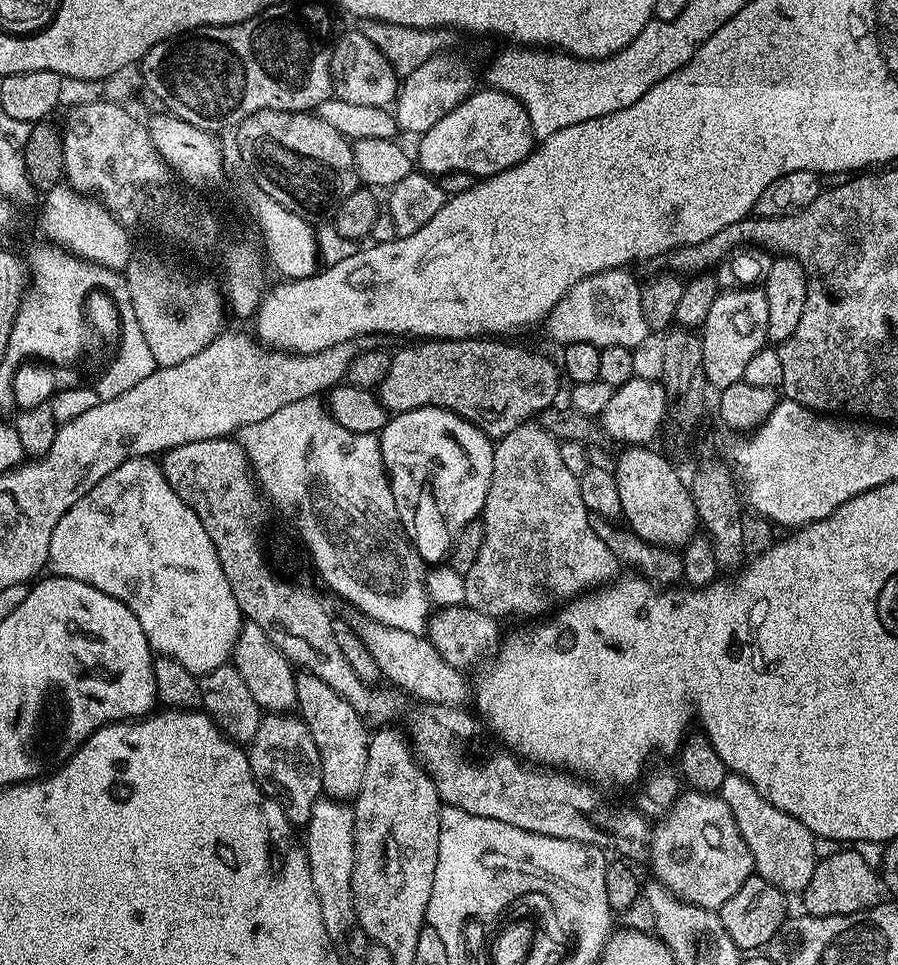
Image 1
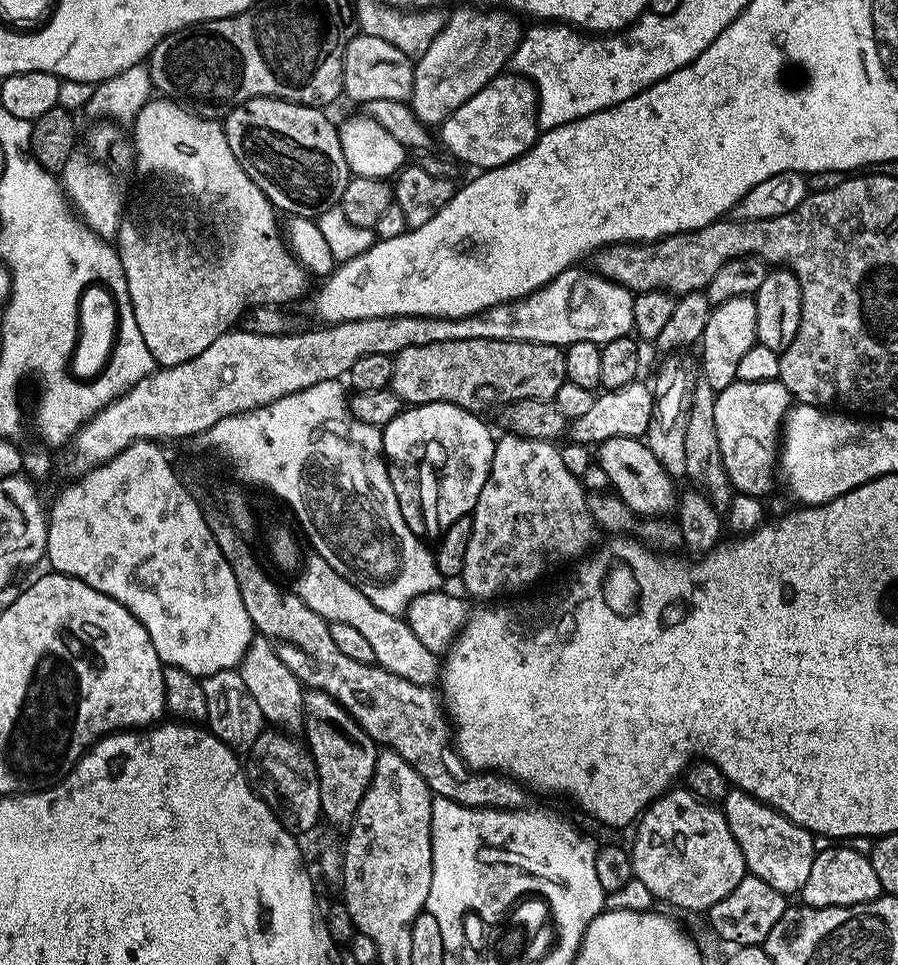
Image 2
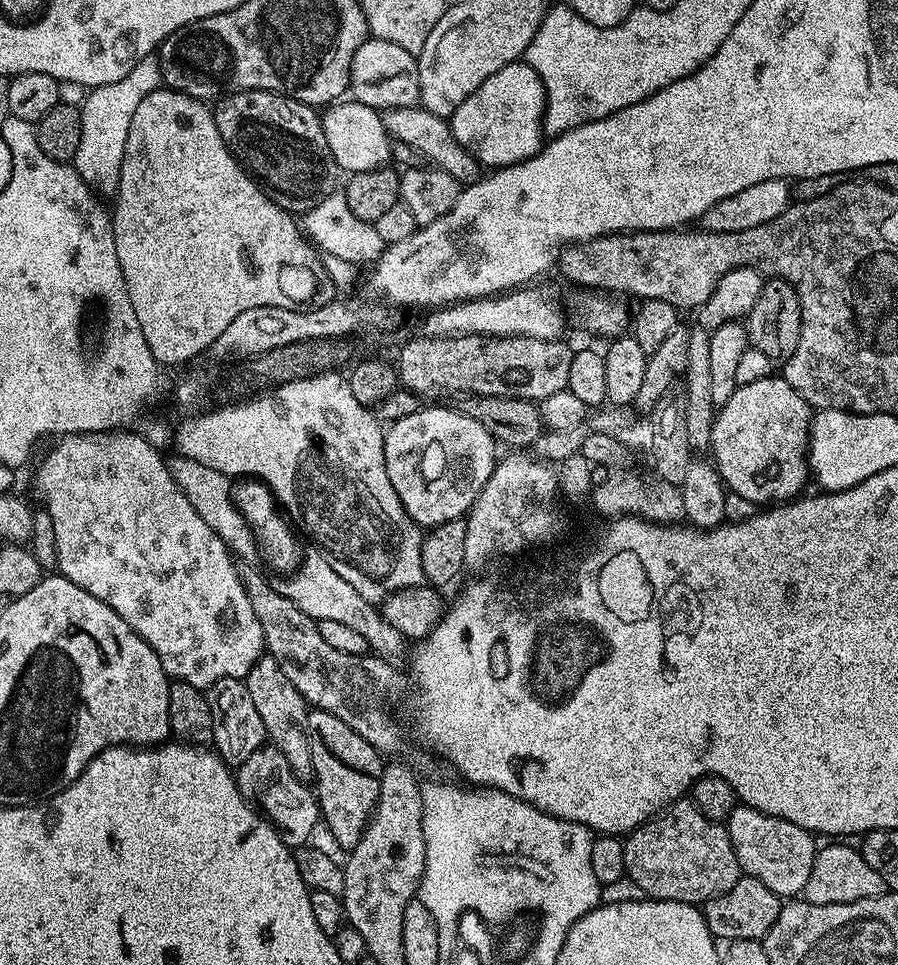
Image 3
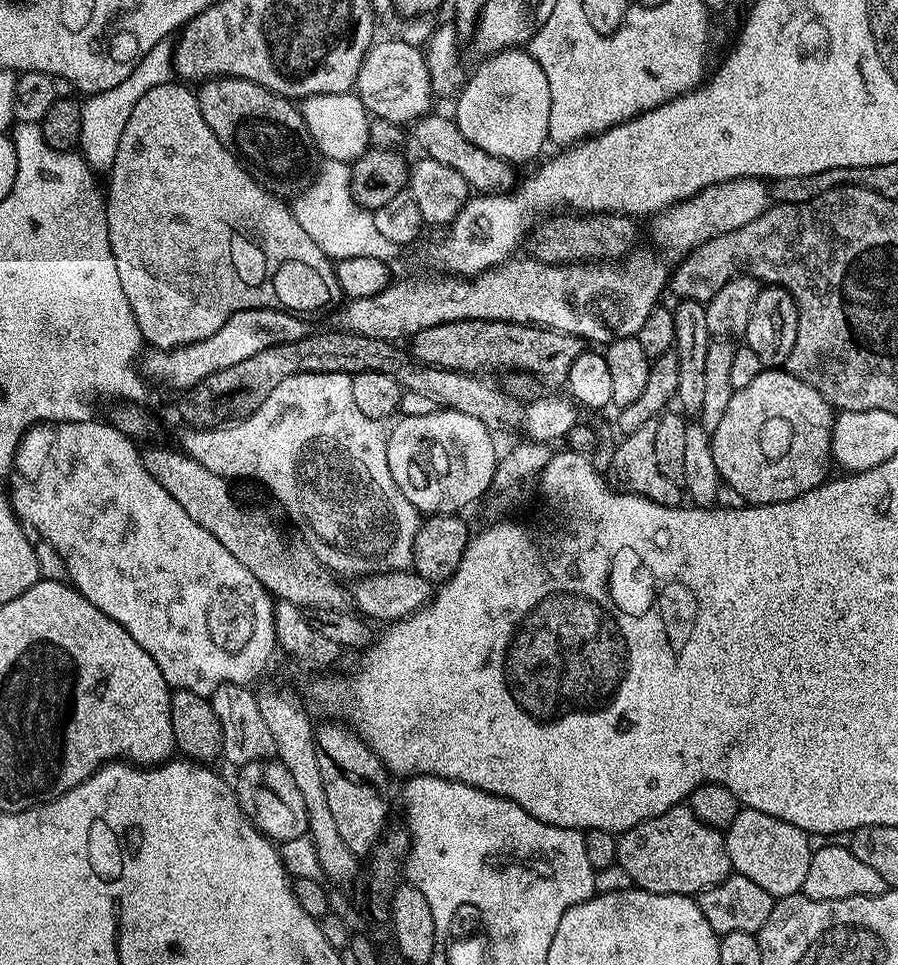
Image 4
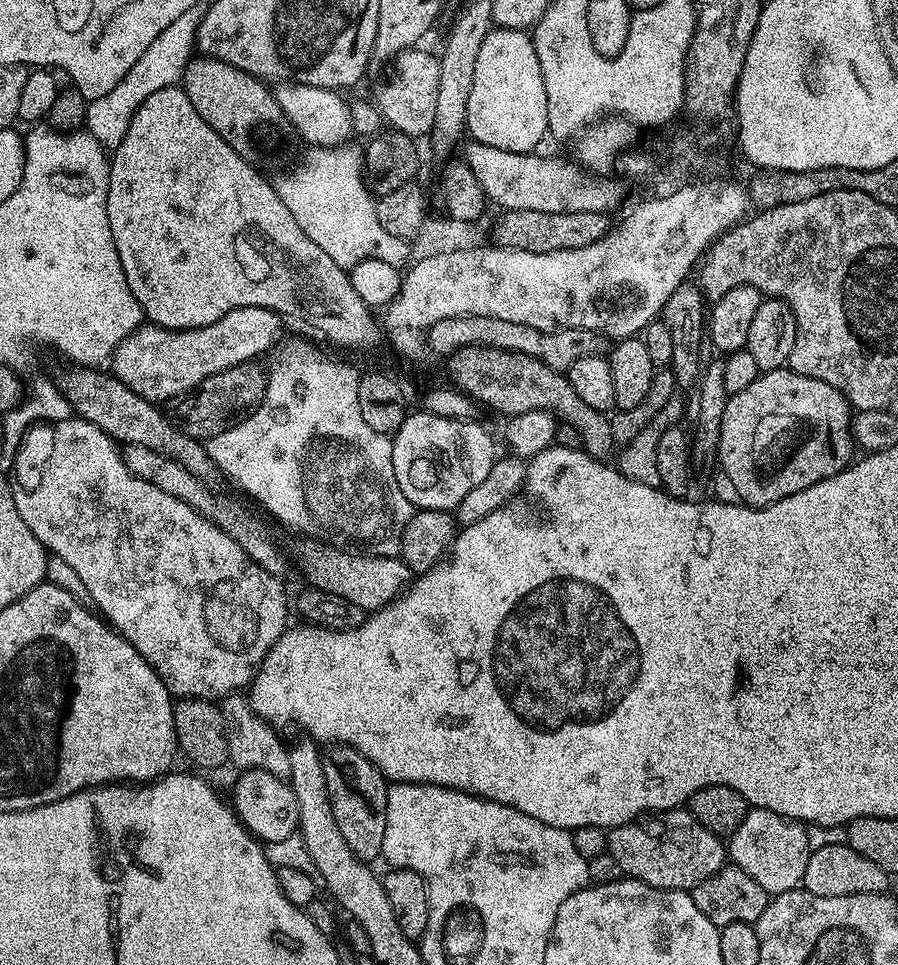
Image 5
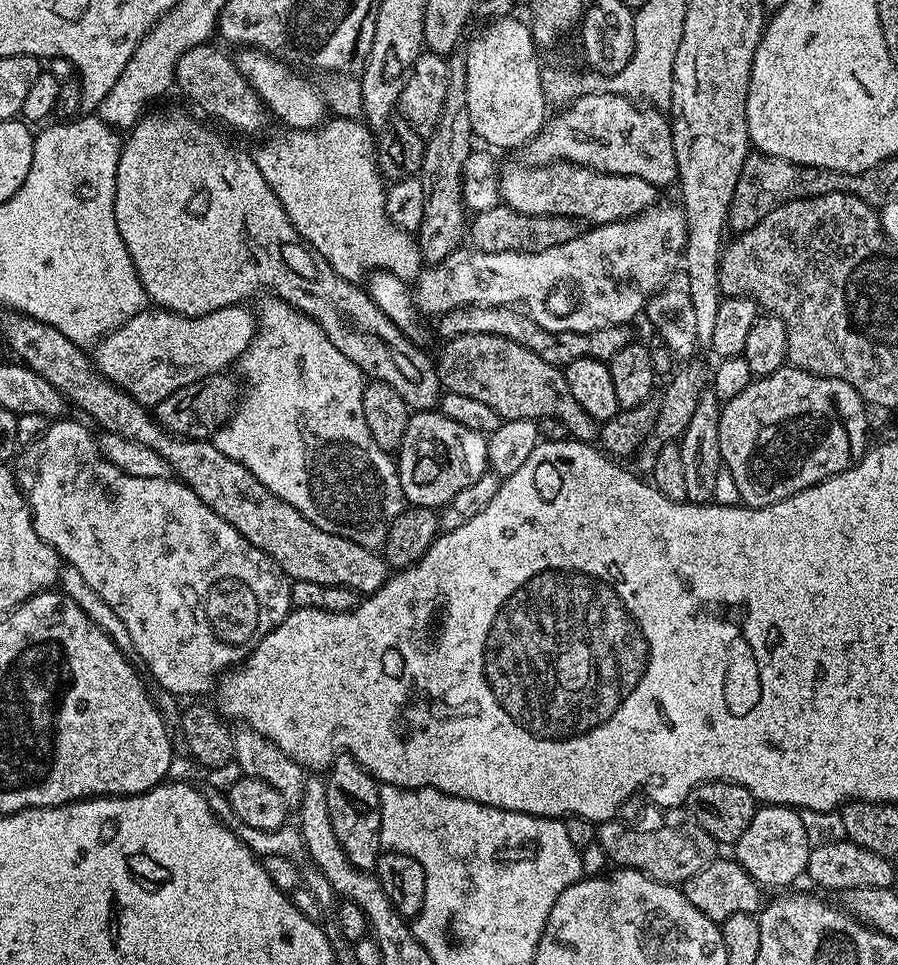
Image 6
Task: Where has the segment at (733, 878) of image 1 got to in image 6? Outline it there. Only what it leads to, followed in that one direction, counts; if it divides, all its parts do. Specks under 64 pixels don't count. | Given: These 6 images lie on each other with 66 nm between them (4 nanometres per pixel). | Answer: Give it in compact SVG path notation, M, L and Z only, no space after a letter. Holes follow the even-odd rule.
M687 807L665 808L659 815L657 824L648 824L645 828L631 828L620 818L603 821L596 829L598 848L613 860L613 865L633 868L663 884L683 886L698 870L717 859L718 845L713 836L698 826Z

